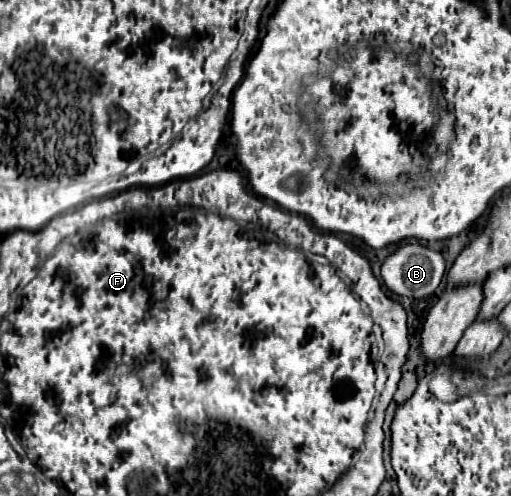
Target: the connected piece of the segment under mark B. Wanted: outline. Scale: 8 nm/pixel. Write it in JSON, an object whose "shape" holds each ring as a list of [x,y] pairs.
{"shape":[[[407,242],[401,248],[397,248],[391,256],[387,256],[381,264],[381,278],[385,286],[399,294],[399,296],[409,296],[409,298],[423,298],[435,292],[435,288],[441,284],[445,272],[445,260],[437,250],[427,248],[421,242]]]}

